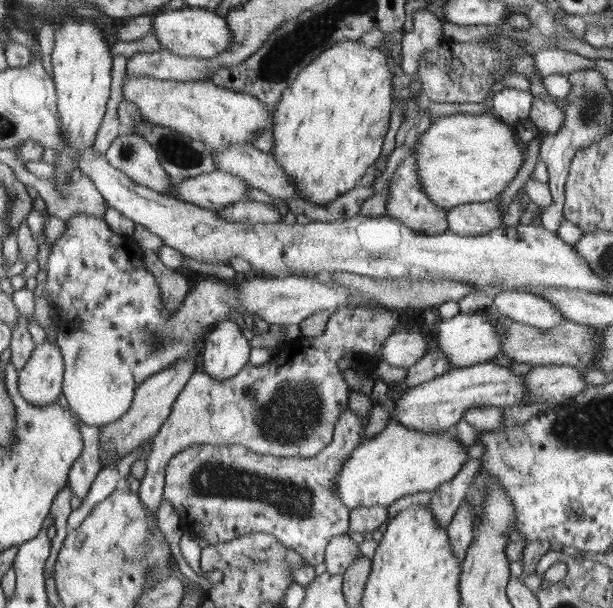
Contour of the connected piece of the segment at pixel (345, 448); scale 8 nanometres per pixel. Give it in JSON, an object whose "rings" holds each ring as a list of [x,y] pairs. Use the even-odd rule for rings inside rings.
{"rings":[[[345,407],[343,413],[338,416],[338,422],[334,425],[336,427],[334,440],[331,444],[327,445],[327,448],[323,449],[323,452],[319,455],[311,458],[303,457],[276,457],[275,455],[266,455],[263,453],[257,453],[243,445],[193,445],[182,450],[181,453],[175,454],[175,456],[170,460],[170,464],[166,466],[166,484],[164,498],[167,502],[173,506],[175,512],[179,512],[180,523],[183,532],[189,532],[190,534],[195,534],[196,536],[203,538],[203,540],[208,540],[209,543],[215,545],[223,542],[229,542],[235,538],[243,537],[245,534],[251,534],[255,532],[263,532],[265,534],[273,534],[275,538],[287,546],[289,550],[295,550],[297,554],[303,556],[305,563],[310,565],[321,564],[326,560],[326,548],[330,544],[331,540],[342,534],[351,534],[351,511],[341,500],[339,496],[335,494],[335,479],[337,479],[337,473],[339,469],[343,469],[343,463],[347,461],[347,457],[351,457],[351,451],[357,449],[359,443],[361,442],[361,437],[359,433],[362,432],[363,420],[361,416],[351,411],[350,407]]]}

